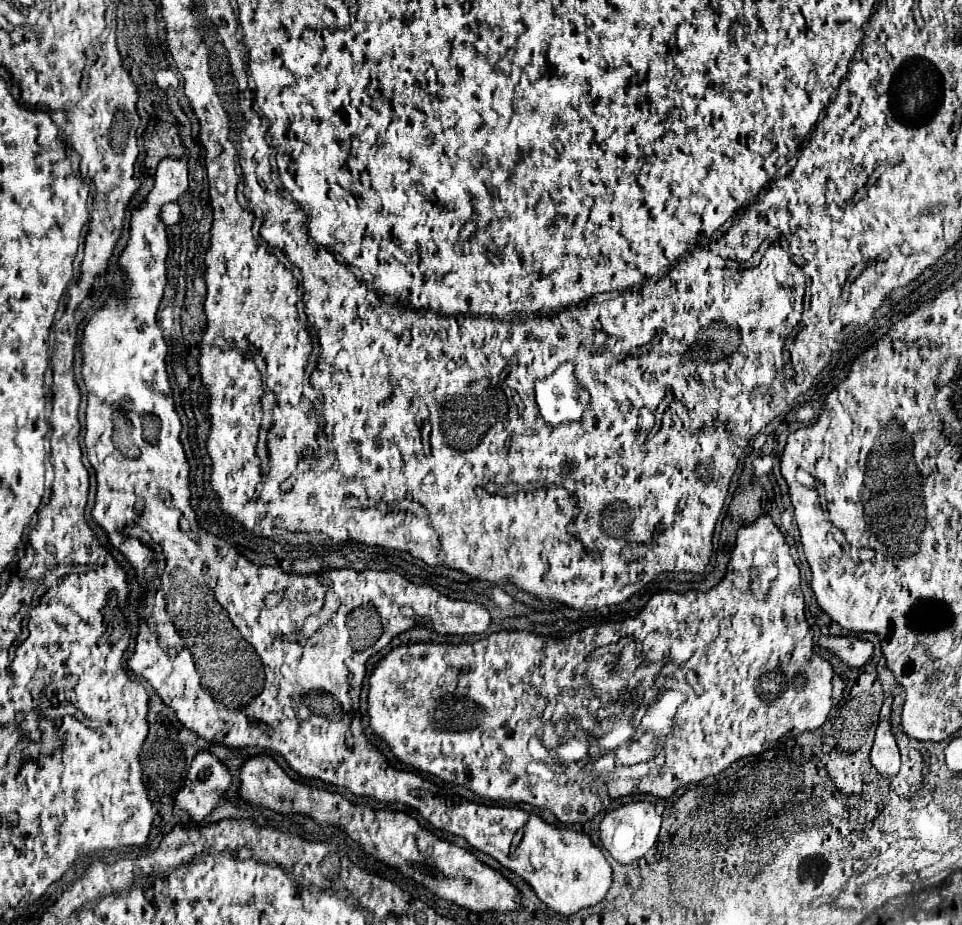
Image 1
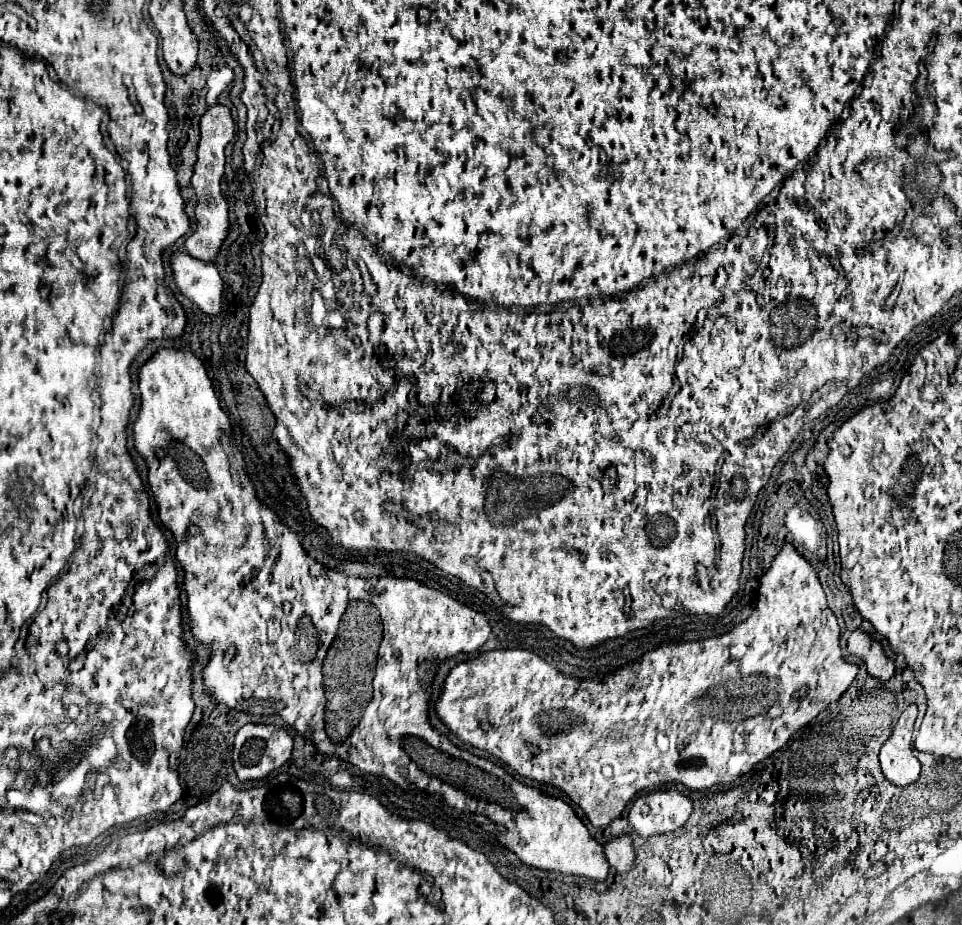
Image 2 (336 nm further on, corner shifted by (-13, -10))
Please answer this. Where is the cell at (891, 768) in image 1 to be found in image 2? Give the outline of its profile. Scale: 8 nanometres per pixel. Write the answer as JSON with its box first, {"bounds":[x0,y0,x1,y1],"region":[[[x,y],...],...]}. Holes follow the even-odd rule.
{"bounds":[880,704,920,786],"region":[[[910,704],[902,712],[892,736],[884,742],[880,750],[882,772],[894,786],[908,786],[920,776],[920,762],[912,754],[912,732],[916,712],[916,704]]]}

